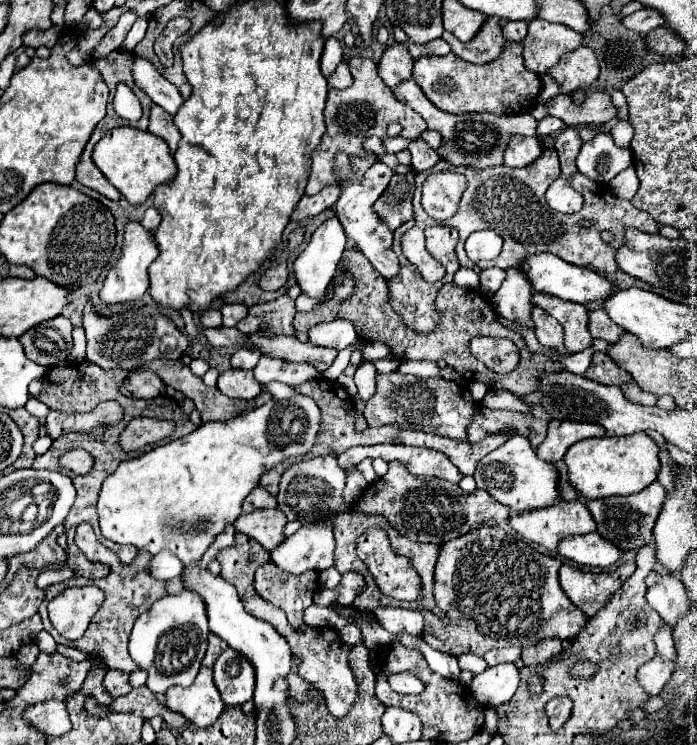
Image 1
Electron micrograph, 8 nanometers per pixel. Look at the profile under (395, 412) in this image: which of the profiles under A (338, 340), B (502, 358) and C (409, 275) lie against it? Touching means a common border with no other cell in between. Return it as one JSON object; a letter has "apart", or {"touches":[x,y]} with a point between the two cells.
{"A":"apart","B":"apart","C":"apart"}

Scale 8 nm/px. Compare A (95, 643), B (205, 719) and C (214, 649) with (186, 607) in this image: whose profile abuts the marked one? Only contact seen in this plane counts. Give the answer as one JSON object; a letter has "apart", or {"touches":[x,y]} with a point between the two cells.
{"A":{"touches":[132,628]},"B":{"touches":[184,686]},"C":{"touches":[206,648]}}

